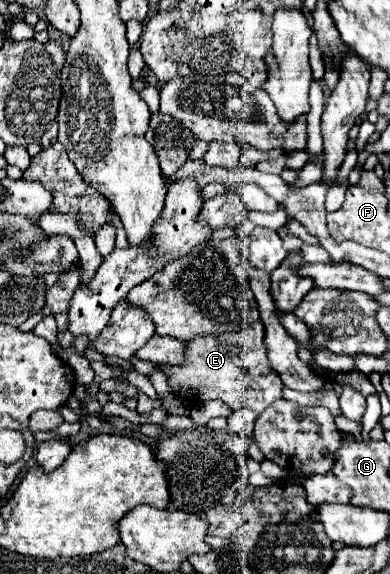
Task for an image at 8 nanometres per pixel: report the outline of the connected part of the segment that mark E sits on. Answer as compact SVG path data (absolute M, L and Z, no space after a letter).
M260 322L232 334L220 336L200 336L192 342L186 342L186 366L162 364L162 370L168 376L168 382L180 398L186 400L222 400L232 410L240 410L242 406L252 408L254 412L262 412L276 398L282 398L282 382L280 376L270 368L268 356L264 348L264 328Z

